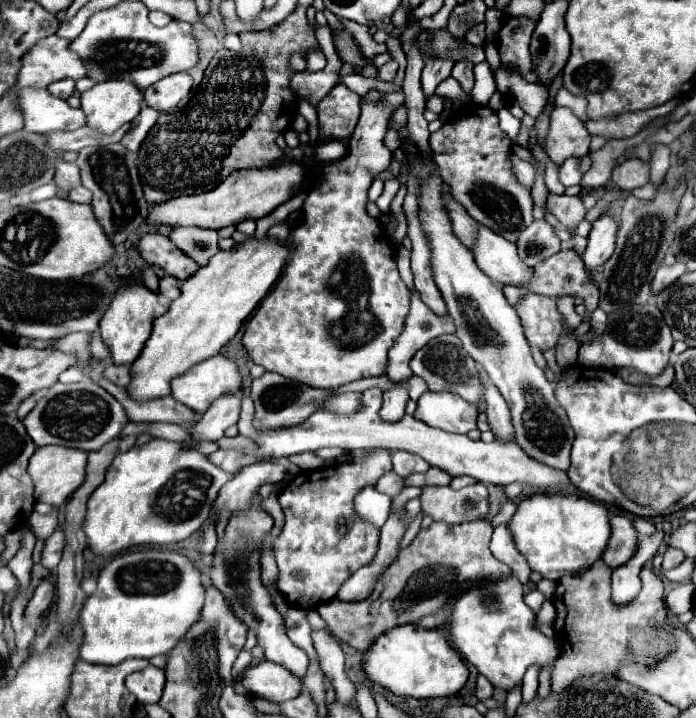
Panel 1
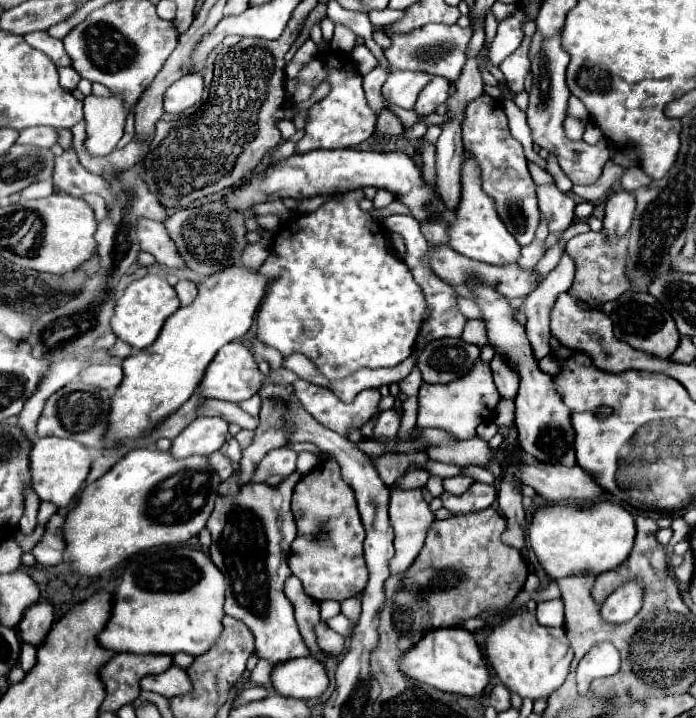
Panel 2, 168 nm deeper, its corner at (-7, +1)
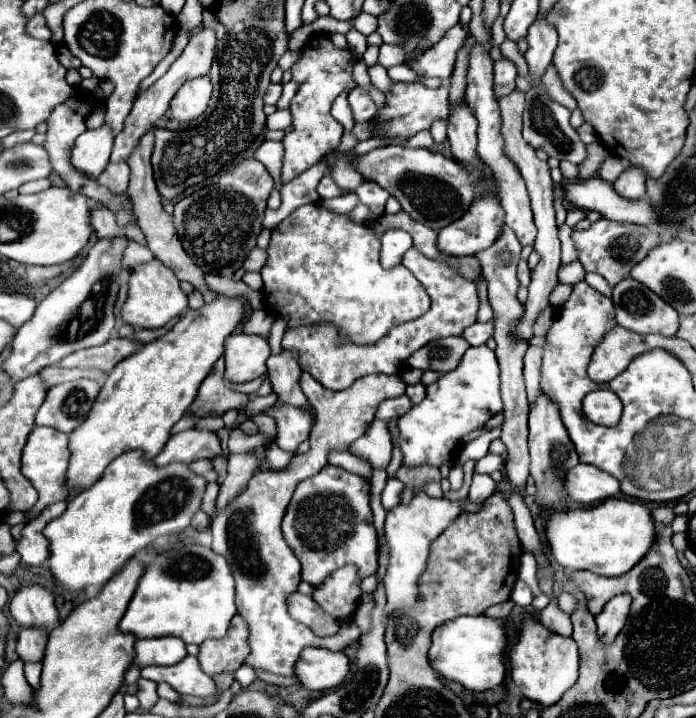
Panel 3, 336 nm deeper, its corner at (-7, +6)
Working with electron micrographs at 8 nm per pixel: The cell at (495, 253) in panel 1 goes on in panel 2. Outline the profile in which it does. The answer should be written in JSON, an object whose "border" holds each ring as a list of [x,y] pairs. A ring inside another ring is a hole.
{"border":[[[464,154],[464,168],[462,168],[462,202],[448,230],[450,230],[450,248],[454,248],[458,254],[466,258],[494,266],[516,264],[520,260],[520,244],[514,240],[514,236],[506,230],[506,226],[498,218],[494,202],[482,192],[478,180],[478,166],[468,154]]]}

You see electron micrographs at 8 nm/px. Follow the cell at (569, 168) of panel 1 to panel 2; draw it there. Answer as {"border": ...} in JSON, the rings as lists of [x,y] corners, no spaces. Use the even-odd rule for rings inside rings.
{"border":[[[560,34],[542,40],[540,50],[532,60],[534,82],[532,82],[530,106],[528,106],[526,114],[528,114],[528,126],[532,128],[532,140],[558,158],[560,168],[572,180],[572,184],[584,184],[586,186],[586,184],[594,184],[600,178],[604,164],[612,156],[612,148],[610,148],[606,138],[602,138],[598,144],[590,146],[586,142],[570,142],[564,136],[562,122],[566,118],[566,106],[568,106],[568,96],[570,96],[570,90],[566,86],[568,62],[570,62],[570,54],[562,48]]]}

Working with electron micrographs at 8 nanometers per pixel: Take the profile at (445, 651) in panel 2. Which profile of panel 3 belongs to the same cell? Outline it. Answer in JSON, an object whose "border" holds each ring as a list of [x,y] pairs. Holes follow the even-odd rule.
{"border":[[[488,615],[458,617],[438,627],[432,637],[430,665],[444,677],[462,683],[470,691],[486,691],[498,687],[506,677],[504,651],[506,651],[506,625]]]}

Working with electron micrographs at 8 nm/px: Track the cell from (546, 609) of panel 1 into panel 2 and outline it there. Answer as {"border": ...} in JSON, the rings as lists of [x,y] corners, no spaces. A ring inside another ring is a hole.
{"border":[[[554,600],[554,602],[540,602],[536,608],[536,618],[542,626],[548,628],[556,628],[564,624],[564,606],[562,602]]]}

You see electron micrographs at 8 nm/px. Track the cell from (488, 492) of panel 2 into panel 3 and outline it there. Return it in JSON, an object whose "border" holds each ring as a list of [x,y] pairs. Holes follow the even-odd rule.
{"border":[[[476,473],[474,479],[472,479],[468,497],[470,497],[472,503],[482,503],[494,493],[494,489],[496,489],[496,481],[490,475],[478,475]]]}

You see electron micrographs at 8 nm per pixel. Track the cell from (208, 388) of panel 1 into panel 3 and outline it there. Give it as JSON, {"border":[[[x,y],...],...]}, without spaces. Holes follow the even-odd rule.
{"border":[[[232,333],[226,339],[226,375],[230,383],[244,383],[266,373],[266,359],[270,357],[268,339],[260,335]]]}

